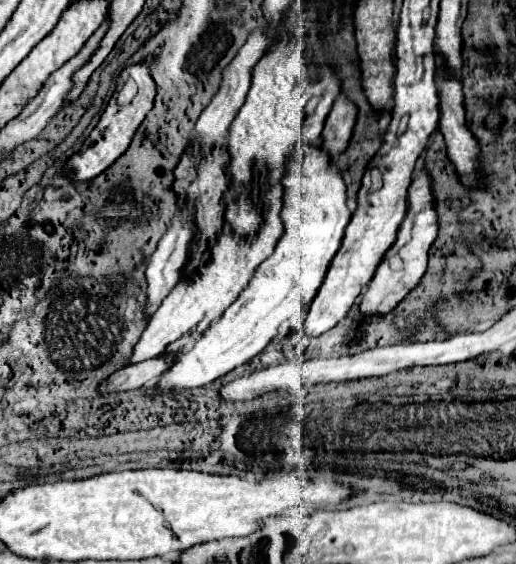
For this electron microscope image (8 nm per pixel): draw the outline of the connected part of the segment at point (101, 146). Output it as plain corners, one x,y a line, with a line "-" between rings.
137,63
137,65
131,65
129,69
125,69
119,77
119,85
123,85
127,79
133,79
139,87
135,99
129,103
129,105
123,105
119,107
115,103
115,97
109,101
109,105
105,107
105,111
101,113
101,119
97,123
97,127
91,131
89,139
83,143
81,151
75,153
67,165
71,165
71,169
75,169
75,177
83,177
83,179
93,179
97,177
99,173
103,173
111,163
115,163
127,149
127,145
131,143
131,137
135,135
137,127
141,125
141,121
145,119
147,111
151,109
153,105
153,97
155,97
155,83
149,75
149,69
147,69
147,63

